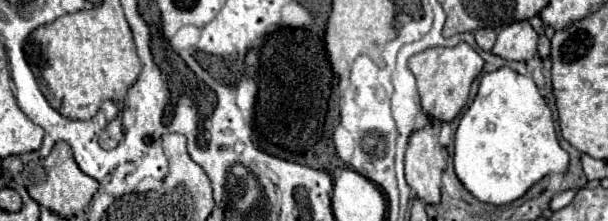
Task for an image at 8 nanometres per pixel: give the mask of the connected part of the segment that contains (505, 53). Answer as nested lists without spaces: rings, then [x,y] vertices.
[[[527,20],[513,22],[499,32],[491,52],[503,60],[527,62],[537,52],[537,38],[537,32],[531,28]]]

